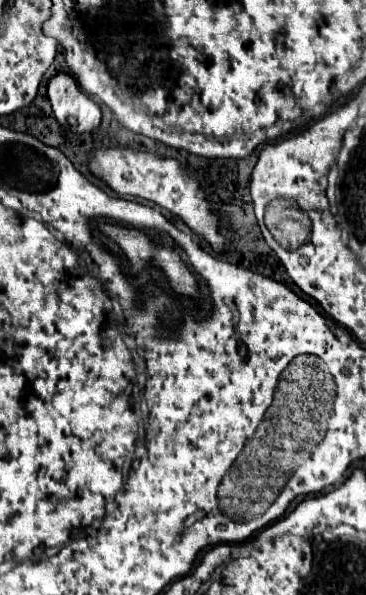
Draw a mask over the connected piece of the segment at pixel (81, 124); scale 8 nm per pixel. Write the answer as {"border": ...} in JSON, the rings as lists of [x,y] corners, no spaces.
{"border":[[[65,72],[55,74],[47,84],[55,118],[71,132],[91,132],[101,122],[101,108],[79,88],[77,80]]]}

